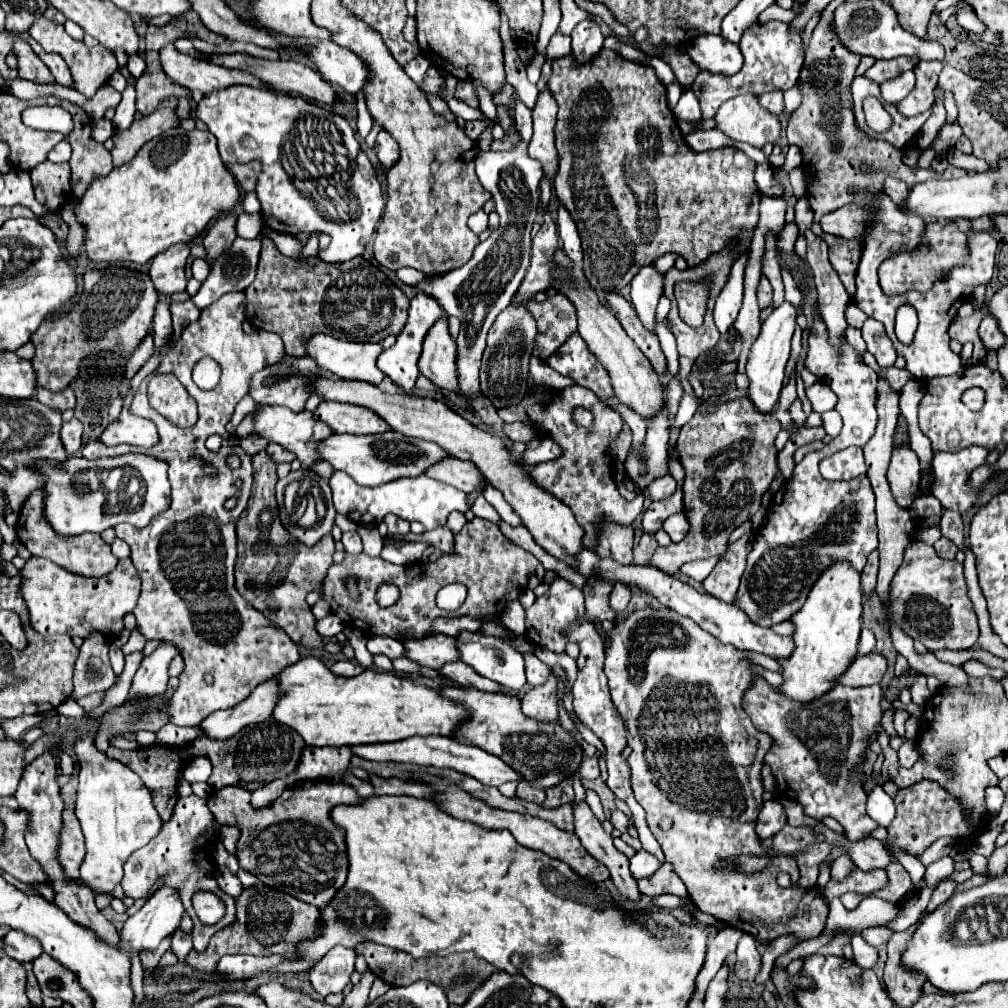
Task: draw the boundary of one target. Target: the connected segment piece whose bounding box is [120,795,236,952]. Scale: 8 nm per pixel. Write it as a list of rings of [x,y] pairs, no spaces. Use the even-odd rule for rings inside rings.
[[[196,795],[190,797],[180,797],[176,807],[174,807],[174,815],[168,823],[164,823],[160,835],[156,835],[146,847],[140,847],[140,851],[134,851],[128,861],[124,863],[124,877],[120,881],[124,893],[132,899],[140,899],[146,897],[150,887],[156,883],[158,875],[164,875],[166,885],[176,885],[176,889],[180,889],[182,895],[182,903],[184,909],[188,911],[193,920],[192,941],[193,948],[198,952],[204,951],[208,945],[208,939],[212,937],[212,933],[220,931],[224,925],[230,925],[234,921],[234,913],[236,913],[236,905],[234,905],[234,897],[222,893],[216,885],[216,881],[212,879],[212,871],[216,867],[214,857],[210,853],[206,853],[204,849],[196,849],[194,841],[198,839],[200,833],[204,833],[206,829],[210,829],[214,823],[212,813],[206,805],[206,799],[196,799]],[[198,891],[212,891],[218,893],[218,897],[222,899],[222,903],[226,905],[226,913],[224,917],[216,923],[216,925],[206,926],[199,921],[192,905],[192,895]]]

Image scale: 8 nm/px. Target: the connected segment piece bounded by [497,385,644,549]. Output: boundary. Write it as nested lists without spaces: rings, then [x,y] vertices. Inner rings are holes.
[[[574,385],[574,387],[564,389],[558,395],[552,395],[552,403],[546,406],[539,404],[537,396],[540,394],[541,389],[538,388],[527,395],[522,403],[514,406],[514,409],[500,408],[497,413],[504,423],[521,421],[533,428],[534,426],[538,427],[540,431],[546,431],[548,437],[552,437],[564,449],[564,455],[560,459],[548,461],[548,463],[538,463],[538,465],[530,467],[530,477],[534,479],[536,485],[540,485],[542,489],[546,489],[548,493],[552,493],[554,497],[558,497],[562,503],[566,503],[572,509],[578,525],[584,527],[584,533],[586,533],[584,545],[588,549],[592,549],[592,545],[596,543],[594,521],[614,519],[620,525],[632,525],[644,510],[642,507],[644,496],[638,494],[634,501],[626,501],[618,493],[612,473],[610,473],[612,457],[608,453],[608,445],[620,433],[624,423],[618,413],[614,413],[610,407],[606,407],[590,389],[584,389],[582,385]],[[576,407],[584,407],[594,415],[592,427],[574,425],[572,413]]]

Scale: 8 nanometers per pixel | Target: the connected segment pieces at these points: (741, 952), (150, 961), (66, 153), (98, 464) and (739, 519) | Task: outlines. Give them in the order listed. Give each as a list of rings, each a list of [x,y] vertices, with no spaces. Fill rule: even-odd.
[[[742,935],[736,949],[736,965],[734,971],[738,978],[743,981],[747,979],[754,981],[758,969],[760,969],[760,953],[756,949],[756,939],[752,935]]]
[[[166,937],[166,939],[160,943],[160,947],[154,949],[154,951],[140,951],[140,959],[142,959],[144,969],[154,969],[154,967],[158,965],[160,957],[162,957],[168,949],[170,949],[170,937]]]
[[[64,139],[62,145],[56,145],[50,153],[48,153],[48,159],[54,161],[54,163],[66,163],[70,159],[70,145],[68,141]]]
[[[126,453],[120,457],[102,457],[88,461],[84,457],[70,457],[66,465],[52,465],[52,461],[40,461],[38,471],[48,477],[46,489],[46,519],[60,535],[80,535],[80,533],[102,533],[118,523],[130,523],[144,529],[152,517],[166,511],[170,505],[170,483],[166,475],[168,463],[142,453]],[[120,467],[120,487],[118,495],[110,495],[106,489],[106,479],[112,469]],[[136,477],[136,493],[128,495],[130,479]]]
[[[718,395],[700,405],[692,421],[688,421],[678,439],[678,459],[686,471],[684,513],[690,531],[678,545],[656,549],[652,565],[664,573],[676,573],[684,563],[706,559],[726,551],[730,533],[748,521],[758,509],[762,495],[768,491],[778,465],[774,439],[780,431],[776,417],[764,417],[752,409],[752,401],[740,397],[736,401],[718,405],[714,413],[704,413]]]

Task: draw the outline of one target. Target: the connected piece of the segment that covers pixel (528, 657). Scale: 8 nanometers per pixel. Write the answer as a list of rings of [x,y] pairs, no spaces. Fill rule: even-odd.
[[[522,653],[524,661],[526,661],[526,679],[530,685],[542,685],[544,677],[550,675],[550,667],[544,665],[534,653]]]

